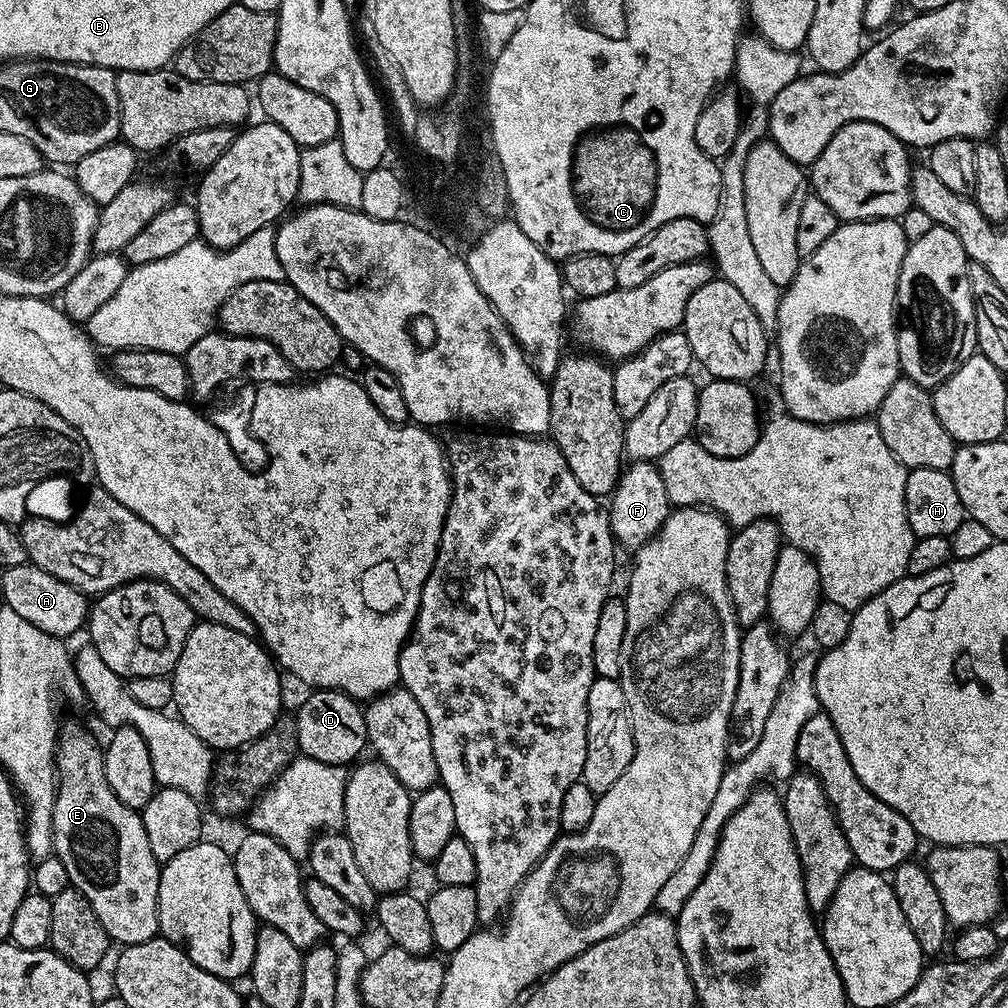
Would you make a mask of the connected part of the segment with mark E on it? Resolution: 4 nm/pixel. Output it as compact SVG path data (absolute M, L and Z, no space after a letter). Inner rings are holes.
M61 723L60 731L56 738L56 797L54 798L54 818L52 819L52 850L54 855L66 866L66 874L71 887L76 888L94 906L94 914L98 914L98 922L106 930L109 941L117 945L127 946L157 939L160 931L160 919L158 918L158 886L160 885L161 861L154 858L154 850L150 850L150 842L146 842L146 826L142 826L142 818L137 809L118 802L118 794L110 790L110 782L106 782L106 766L104 765L104 748L83 728L80 724Z

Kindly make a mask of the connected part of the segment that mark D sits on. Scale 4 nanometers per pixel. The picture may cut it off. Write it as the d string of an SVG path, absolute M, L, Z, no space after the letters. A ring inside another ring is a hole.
M316 690L311 694L313 696L306 697L300 709L294 712L299 751L318 762L351 765L357 759L355 756L365 751L368 742L364 708L344 692Z

